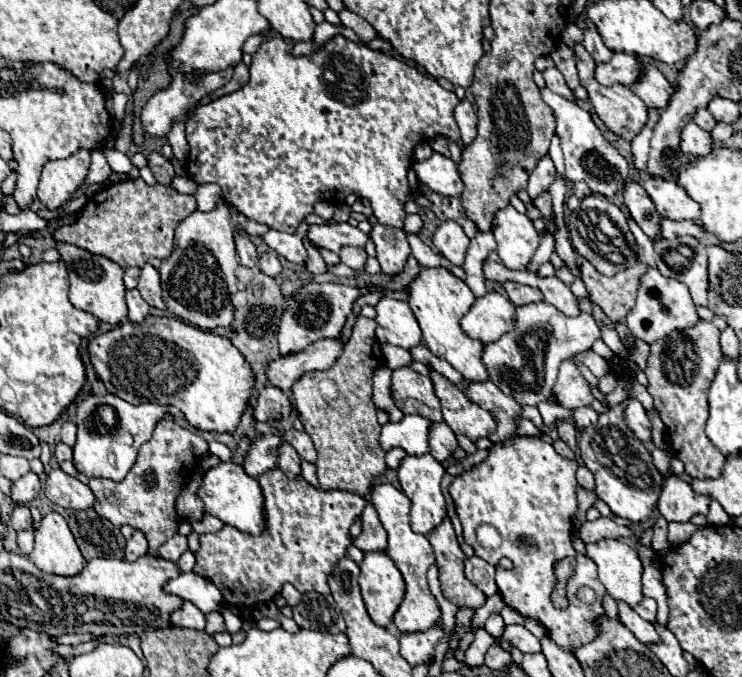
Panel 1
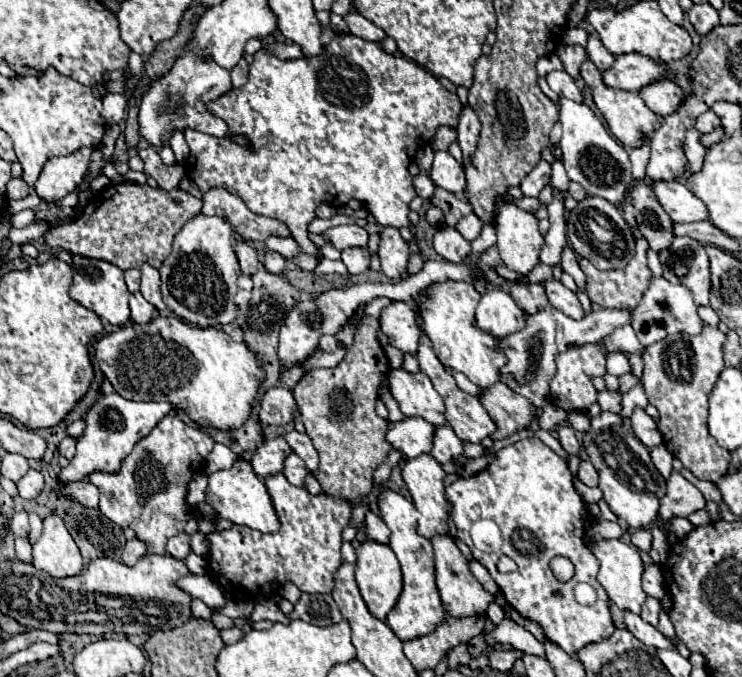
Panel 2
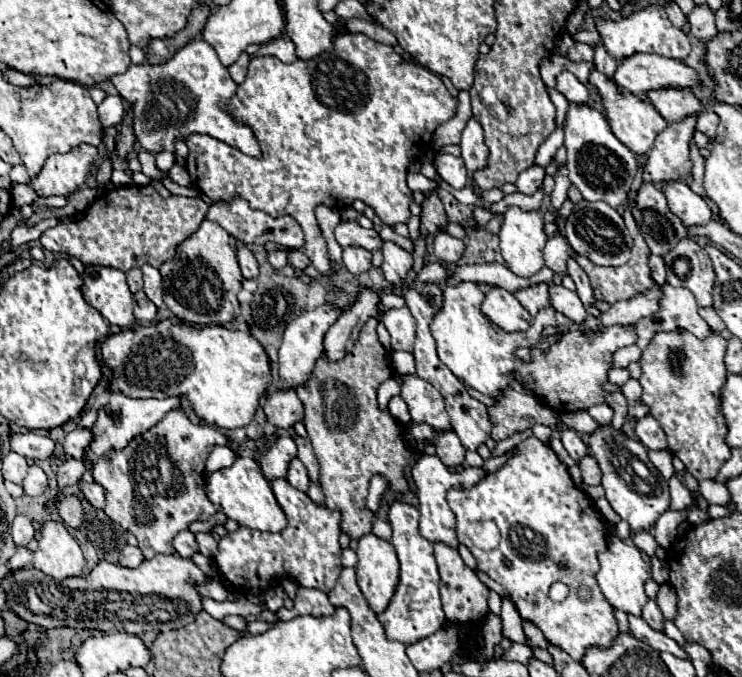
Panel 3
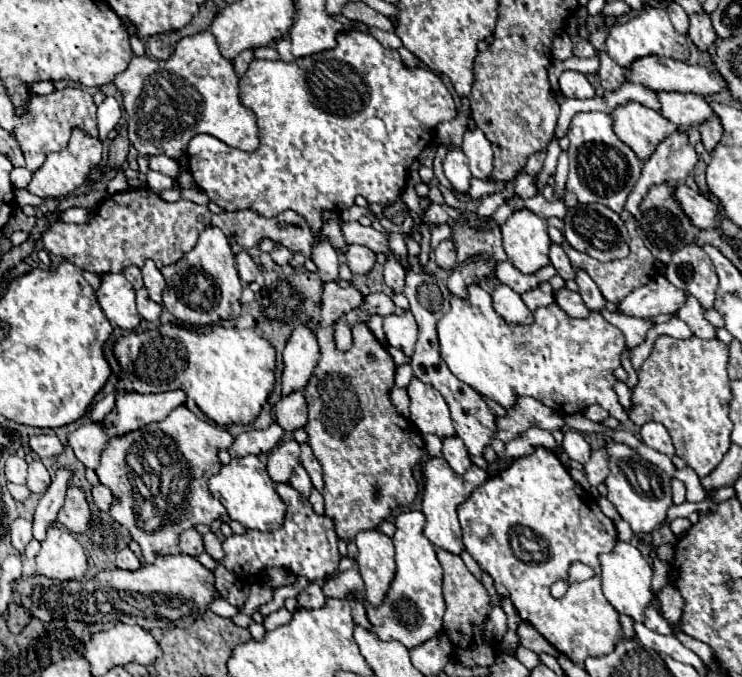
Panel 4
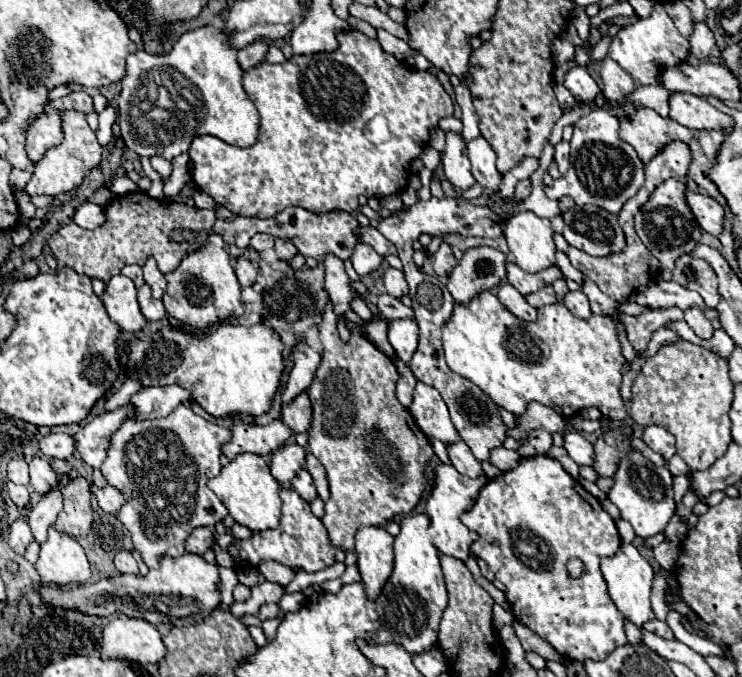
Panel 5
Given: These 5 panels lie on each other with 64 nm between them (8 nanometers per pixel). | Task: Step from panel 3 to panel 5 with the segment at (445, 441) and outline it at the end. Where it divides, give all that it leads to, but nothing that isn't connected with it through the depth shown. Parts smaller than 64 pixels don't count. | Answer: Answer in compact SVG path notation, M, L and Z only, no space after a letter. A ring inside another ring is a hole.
M464 442L450 444L450 446L448 446L448 456L450 456L452 466L454 466L460 474L466 474L466 476L470 476L470 478L478 478L478 476L484 474L480 462L474 458L472 450L470 450Z

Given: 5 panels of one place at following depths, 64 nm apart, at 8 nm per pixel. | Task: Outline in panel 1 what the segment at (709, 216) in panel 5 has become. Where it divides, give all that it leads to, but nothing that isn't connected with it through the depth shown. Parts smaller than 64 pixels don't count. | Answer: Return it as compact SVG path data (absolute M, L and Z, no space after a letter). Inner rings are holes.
M646 178L640 182L648 196L654 200L658 212L662 212L664 218L670 220L698 220L700 218L700 204L694 202L682 186L674 180L658 180L658 178Z

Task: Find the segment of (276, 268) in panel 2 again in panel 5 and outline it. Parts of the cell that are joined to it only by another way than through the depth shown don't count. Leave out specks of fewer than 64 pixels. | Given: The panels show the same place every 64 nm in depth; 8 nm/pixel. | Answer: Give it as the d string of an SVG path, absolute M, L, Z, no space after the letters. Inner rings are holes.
M278 238L278 240L276 240L274 250L276 250L276 254L280 256L280 260L290 260L292 256L296 256L296 254L298 254L296 246L294 246L290 240L282 240L282 238Z

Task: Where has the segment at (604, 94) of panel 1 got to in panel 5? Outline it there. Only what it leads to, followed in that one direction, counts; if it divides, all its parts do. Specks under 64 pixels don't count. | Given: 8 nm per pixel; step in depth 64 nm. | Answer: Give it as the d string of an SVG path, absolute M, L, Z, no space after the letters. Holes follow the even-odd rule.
M642 108L634 120L620 120L620 136L624 142L634 146L640 160L648 164L658 152L664 150L666 144L674 140L690 142L692 130L670 118L662 118L650 108Z

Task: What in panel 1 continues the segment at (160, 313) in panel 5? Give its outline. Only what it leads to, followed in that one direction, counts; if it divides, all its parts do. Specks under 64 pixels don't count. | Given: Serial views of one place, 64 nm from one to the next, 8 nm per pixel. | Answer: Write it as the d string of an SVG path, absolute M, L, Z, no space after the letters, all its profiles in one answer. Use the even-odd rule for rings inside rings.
M128 290L126 292L126 302L128 302L128 318L132 322L144 322L144 318L150 314L150 306L142 300L138 290Z

